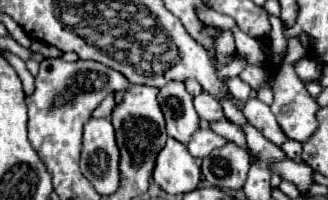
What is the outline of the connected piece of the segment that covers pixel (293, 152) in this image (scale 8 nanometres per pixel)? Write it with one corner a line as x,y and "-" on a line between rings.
285,141
285,143
281,145
281,149
287,153
287,157
295,159
297,163
303,163
303,161
301,161
301,149
303,149
301,143
297,143
297,141

